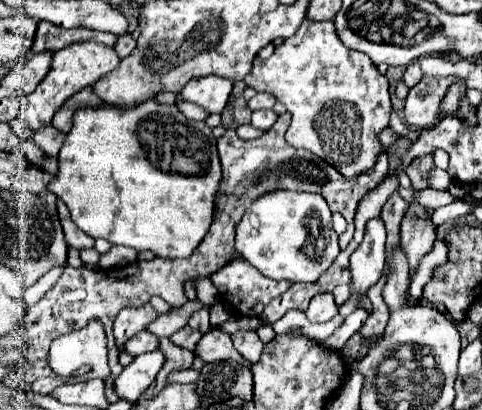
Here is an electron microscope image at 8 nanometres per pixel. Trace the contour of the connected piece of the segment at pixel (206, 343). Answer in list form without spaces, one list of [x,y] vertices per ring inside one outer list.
[[[209,330],[207,334],[203,334],[203,338],[197,344],[195,354],[199,354],[199,358],[203,362],[223,362],[223,360],[235,360],[243,366],[249,366],[249,362],[235,350],[231,334],[223,332],[223,330]]]

